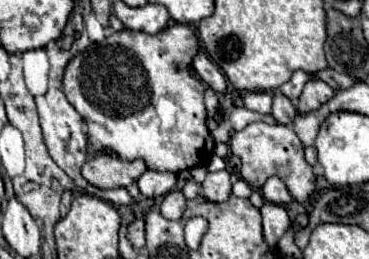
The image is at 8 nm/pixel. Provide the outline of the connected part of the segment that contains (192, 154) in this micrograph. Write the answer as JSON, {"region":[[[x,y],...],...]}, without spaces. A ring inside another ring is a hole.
{"region":[[[175,23],[157,35],[123,29],[101,43],[91,43],[85,51],[75,55],[65,67],[63,91],[87,125],[87,153],[95,155],[109,149],[123,161],[143,159],[149,169],[171,173],[207,165],[215,141],[207,129],[207,111],[203,103],[205,85],[187,69],[187,63],[191,63],[197,53],[199,39],[195,31]]]}

